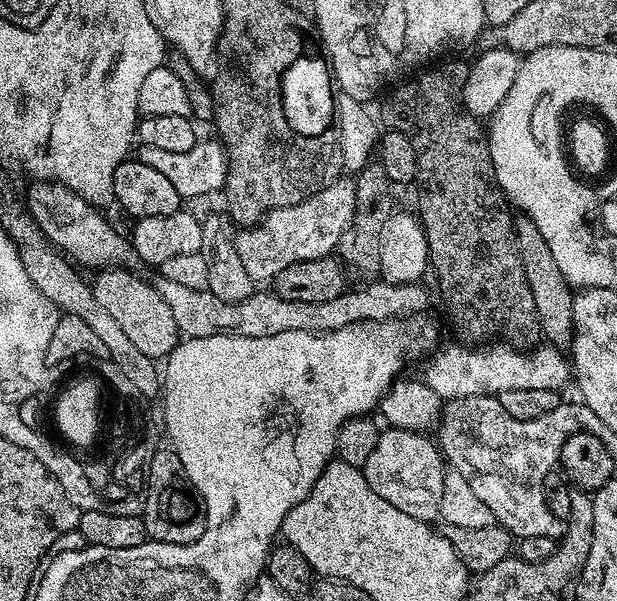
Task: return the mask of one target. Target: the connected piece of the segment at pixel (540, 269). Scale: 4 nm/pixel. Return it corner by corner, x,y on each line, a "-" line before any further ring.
527,215
514,220
513,230
517,246
523,259
523,271
527,275
527,283
531,283
531,296
535,299
535,311
539,311
541,337
550,345
565,351
573,344
573,299
574,292
555,263
551,255
551,247
547,247
547,239
539,232
539,227

